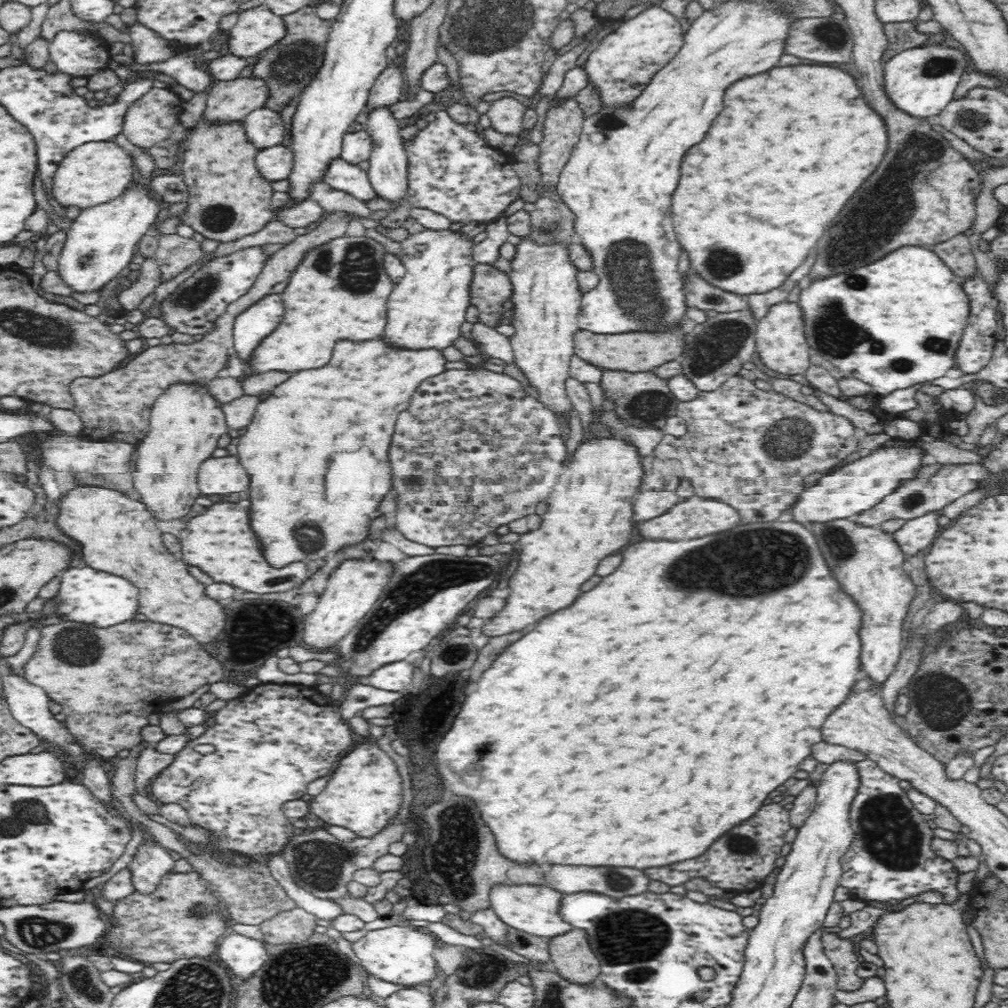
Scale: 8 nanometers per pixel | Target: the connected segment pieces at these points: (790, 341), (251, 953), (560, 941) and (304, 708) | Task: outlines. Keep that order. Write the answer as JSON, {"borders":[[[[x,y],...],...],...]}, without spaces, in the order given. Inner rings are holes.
{"borders":[[[[788,301],[776,304],[764,319],[758,320],[755,347],[762,364],[766,368],[770,368],[772,372],[778,372],[782,376],[804,375],[806,370],[810,368],[811,351],[803,334],[803,323],[802,311],[800,311],[797,303]]],[[[228,930],[219,941],[216,954],[237,981],[253,975],[268,960],[266,949],[266,942]]],[[[572,927],[548,939],[551,967],[574,983],[598,981],[599,962],[592,952],[586,929]]],[[[261,683],[246,689],[238,698],[231,699],[224,708],[214,712],[214,726],[174,754],[174,762],[152,781],[152,795],[163,804],[180,804],[188,811],[192,823],[214,831],[218,837],[216,846],[211,846],[214,850],[229,855],[243,854],[254,860],[280,853],[295,831],[291,820],[283,814],[282,806],[301,799],[307,794],[306,786],[310,782],[331,775],[341,758],[353,750],[353,730],[344,722],[342,713],[334,710],[332,702],[314,687]],[[198,744],[212,744],[216,750],[201,754],[194,750]]]]}

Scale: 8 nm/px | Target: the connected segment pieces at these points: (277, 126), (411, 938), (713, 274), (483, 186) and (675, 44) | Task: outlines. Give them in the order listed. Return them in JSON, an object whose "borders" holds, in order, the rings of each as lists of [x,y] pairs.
{"borders":[[[[266,107],[254,109],[243,120],[248,139],[258,150],[280,145],[286,139],[286,126],[280,112]]],[[[392,925],[368,931],[363,938],[352,942],[352,949],[366,974],[403,986],[420,984],[427,987],[437,976],[437,962],[433,954],[439,944],[438,938],[426,929]]],[[[782,66],[782,68],[772,68],[766,74],[746,76],[734,82],[726,90],[724,108],[714,118],[704,140],[686,152],[682,160],[682,168],[680,168],[680,182],[672,196],[672,220],[674,220],[676,236],[680,240],[682,249],[688,253],[690,266],[710,284],[726,292],[750,295],[778,288],[786,277],[801,265],[800,262],[806,258],[810,248],[814,248],[816,242],[824,236],[828,222],[832,222],[840,214],[840,210],[858,192],[864,180],[878,168],[886,148],[888,148],[886,122],[874,108],[868,106],[868,102],[862,96],[860,86],[844,70],[830,68],[830,66],[822,66],[822,68],[820,66]]],[[[438,111],[436,119],[422,130],[418,130],[412,140],[404,141],[408,157],[408,186],[406,199],[410,205],[426,208],[446,216],[451,223],[487,223],[510,212],[520,204],[520,179],[514,172],[513,163],[506,154],[492,148],[464,124],[458,124],[447,111]]],[[[656,4],[634,18],[616,24],[616,29],[600,40],[595,51],[590,53],[584,69],[589,82],[600,89],[602,106],[627,105],[642,92],[654,73],[674,58],[683,44],[682,26],[677,18]]]]}

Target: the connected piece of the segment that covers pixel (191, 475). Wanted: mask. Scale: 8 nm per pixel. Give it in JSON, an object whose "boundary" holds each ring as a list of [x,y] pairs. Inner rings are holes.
{"boundary":[[[176,381],[168,385],[154,401],[154,408],[151,408],[150,426],[148,426],[150,430],[136,444],[138,460],[134,464],[132,476],[134,488],[140,494],[140,501],[154,513],[158,520],[173,520],[186,516],[194,506],[195,499],[202,495],[197,483],[198,469],[203,462],[213,457],[214,450],[218,448],[218,440],[229,430],[222,406],[222,402],[210,393],[209,382],[196,383],[196,381],[189,383]]]}

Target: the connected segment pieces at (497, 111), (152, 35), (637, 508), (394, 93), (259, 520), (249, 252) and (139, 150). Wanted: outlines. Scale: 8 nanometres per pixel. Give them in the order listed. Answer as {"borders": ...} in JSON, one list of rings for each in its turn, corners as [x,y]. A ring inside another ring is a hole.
{"borders":[[[[513,97],[492,101],[486,113],[494,130],[504,134],[516,134],[522,130],[523,116],[528,107]]],[[[137,21],[128,26],[133,48],[133,60],[146,64],[169,59],[174,56],[173,49],[164,37],[152,28]]],[[[669,490],[637,492],[633,497],[633,518],[638,522],[652,520],[664,514],[680,500],[682,499],[674,491]]],[[[389,60],[387,67],[376,77],[374,86],[370,90],[366,110],[378,105],[392,105],[399,101],[403,93],[403,73],[401,61]]],[[[384,337],[370,340],[338,340],[332,350],[332,360],[322,368],[302,369],[292,373],[282,384],[276,385],[269,396],[260,401],[252,422],[243,430],[236,446],[238,460],[250,475],[250,498],[254,528],[258,528],[258,536],[266,540],[266,552],[270,552],[272,564],[288,564],[290,560],[316,560],[324,558],[330,550],[340,550],[350,544],[358,544],[366,539],[370,530],[372,516],[379,514],[378,506],[384,496],[391,490],[390,461],[386,458],[386,448],[390,446],[390,436],[394,432],[394,420],[398,412],[407,407],[414,389],[424,379],[442,374],[446,370],[446,358],[442,349],[426,347],[425,349],[409,349],[396,347],[388,343]]],[[[256,246],[203,263],[201,268],[186,278],[170,296],[144,312],[144,319],[161,319],[168,329],[188,336],[210,334],[218,327],[219,319],[226,315],[230,304],[248,294],[268,259],[264,248]]],[[[123,134],[116,136],[114,141],[134,156],[134,166],[142,182],[136,182],[136,186],[124,190],[121,196],[110,202],[84,208],[81,216],[71,223],[70,229],[65,233],[67,240],[58,258],[57,271],[66,284],[74,288],[74,292],[100,290],[118,276],[134,258],[138,242],[148,230],[158,224],[158,220],[163,219],[166,210],[166,205],[152,196],[150,188],[154,176],[156,177],[154,172],[158,172],[156,159],[147,149],[130,144]]]]}

